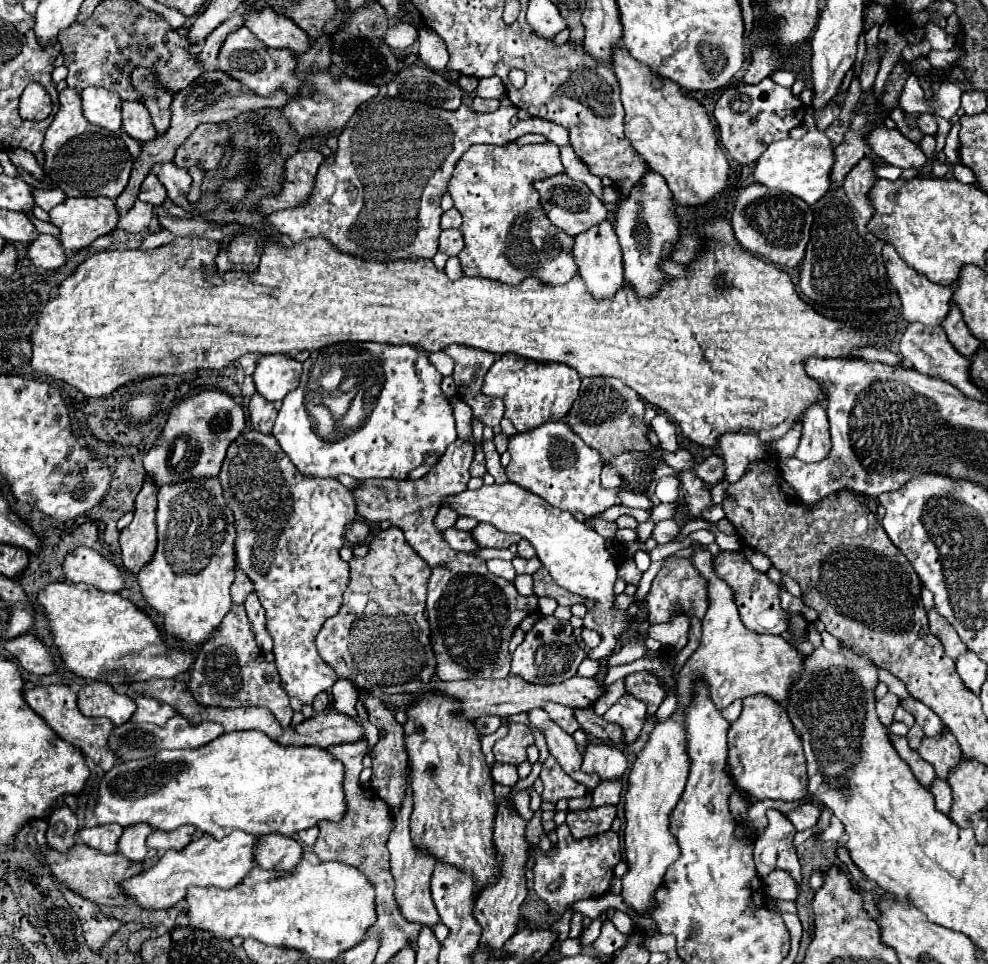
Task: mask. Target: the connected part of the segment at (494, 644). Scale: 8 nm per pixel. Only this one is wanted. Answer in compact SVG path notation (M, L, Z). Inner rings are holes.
M456 440L454 444L450 444L450 448L446 450L446 454L438 460L438 464L430 470L430 474L428 476L424 476L424 478L420 478L420 480L378 480L378 478L366 478L366 480L362 480L362 482L358 482L358 486L356 488L352 488L352 496L354 496L354 500L356 500L356 512L358 512L358 516L362 516L364 520L368 520L368 522L382 522L382 520L390 520L394 526L398 526L402 532L404 532L404 538L406 538L406 542L428 562L428 566L432 566L432 576L430 576L430 582L428 582L428 600L426 600L426 618L428 618L428 622L430 622L430 630L432 630L432 646L434 646L434 654L436 654L436 660L438 660L438 666L436 666L436 674L440 676L440 680L476 680L476 678L506 678L508 674L510 674L510 652L508 652L508 642L510 642L510 638L512 638L512 634L514 634L514 630L520 626L520 622L526 618L526 616L530 616L530 614L534 614L534 612L538 612L538 596L536 594L532 594L530 598L524 598L524 596L520 596L518 594L518 590L514 588L514 584L512 582L508 582L508 580L504 580L504 578L498 578L498 576L494 576L488 568L486 568L486 562L482 560L482 558L478 558L478 556L474 556L474 554L466 554L466 552L456 552L456 550L452 550L446 542L444 542L444 538L442 538L442 532L434 526L434 518L436 518L436 514L438 514L438 508L440 508L440 500L442 498L446 498L446 496L452 496L452 494L460 494L460 492L464 492L468 486L468 480L470 480L470 472L468 472L468 468L470 468L470 462L472 462L472 456L474 456L474 446L470 444L470 442L466 442L466 440Z

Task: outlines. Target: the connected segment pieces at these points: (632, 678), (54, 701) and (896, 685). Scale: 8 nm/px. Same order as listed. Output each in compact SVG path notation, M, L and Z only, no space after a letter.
M638 672L638 674L626 676L626 690L638 700L646 702L648 714L654 714L660 702L666 698L666 692L660 686L660 680L650 672Z
M52 684L52 686L36 686L32 690L26 690L26 702L30 704L30 708L40 714L50 728L66 742L70 742L72 746L80 748L86 756L90 756L102 770L110 770L112 766L120 764L120 758L114 756L114 752L106 746L108 738L110 738L110 730L114 728L114 724L108 718L86 718L78 706L76 706L76 694L72 692L72 688L64 686L64 684Z
M880 670L880 682L884 682L884 684L888 686L888 690L890 690L890 692L894 692L898 698L908 698L906 686L904 686L904 684L902 684L898 678L894 678L890 672Z

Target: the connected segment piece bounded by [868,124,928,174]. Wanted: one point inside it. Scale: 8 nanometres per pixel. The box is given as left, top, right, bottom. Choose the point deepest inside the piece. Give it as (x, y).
(890, 145)

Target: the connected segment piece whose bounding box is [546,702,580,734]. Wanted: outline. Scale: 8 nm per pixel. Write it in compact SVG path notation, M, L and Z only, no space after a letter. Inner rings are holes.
M548 702L548 704L546 704L546 712L548 712L550 718L554 718L554 722L556 722L558 726L562 726L562 730L566 730L568 734L574 734L574 732L580 728L578 722L576 722L576 718L574 718L574 712L572 712L570 708L566 708L566 706L558 706L558 704Z

